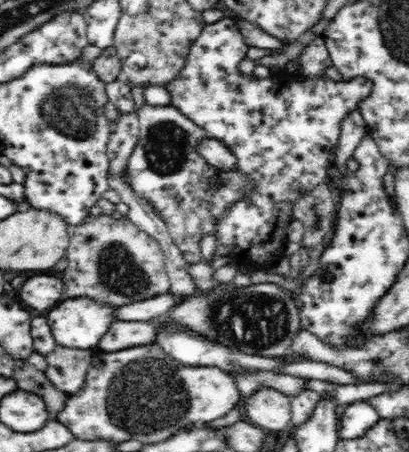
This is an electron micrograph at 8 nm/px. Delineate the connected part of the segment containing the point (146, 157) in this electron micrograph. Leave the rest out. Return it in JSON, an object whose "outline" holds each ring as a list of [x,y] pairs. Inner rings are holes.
{"outline":[[[144,103],[136,107],[136,114],[140,123],[140,132],[137,145],[126,163],[125,182],[132,187],[137,197],[145,199],[153,206],[155,213],[166,223],[173,244],[179,248],[185,262],[197,263],[201,259],[201,238],[207,234],[215,235],[216,225],[221,218],[224,218],[225,211],[237,202],[237,199],[245,199],[245,195],[253,191],[254,182],[249,175],[242,174],[241,171],[220,170],[201,158],[197,147],[207,138],[207,134],[193,120],[181,114],[176,107]]]}

